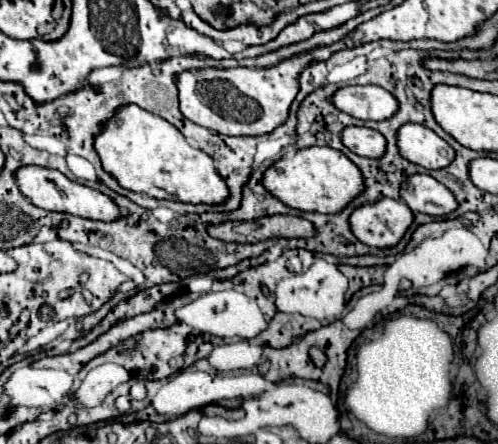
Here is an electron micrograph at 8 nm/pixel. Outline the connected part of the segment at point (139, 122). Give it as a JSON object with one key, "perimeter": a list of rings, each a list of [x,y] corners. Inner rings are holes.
{"perimeter":[[[135,104],[119,106],[113,118],[101,124],[93,146],[103,170],[127,190],[189,204],[219,204],[229,196],[223,178],[215,172],[213,160],[205,152],[189,146],[173,124]]]}

